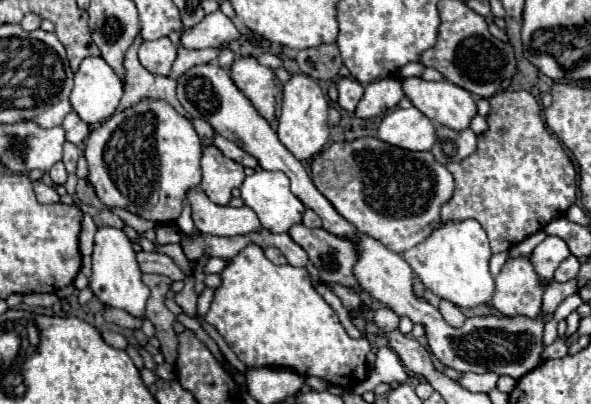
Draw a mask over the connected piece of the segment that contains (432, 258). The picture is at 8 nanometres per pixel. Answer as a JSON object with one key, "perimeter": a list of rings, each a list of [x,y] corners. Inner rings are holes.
{"perimeter":[[[474,219],[458,221],[458,223],[442,223],[432,235],[420,245],[408,249],[404,259],[412,267],[412,271],[420,277],[426,289],[436,293],[438,297],[454,303],[460,309],[470,309],[478,305],[486,305],[494,293],[494,277],[488,269],[488,261],[492,257],[486,231]]]}

